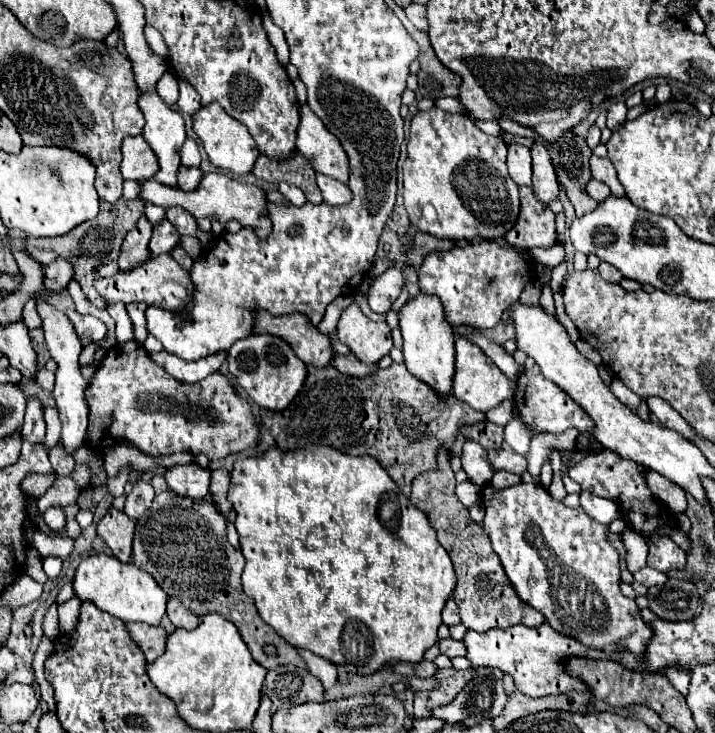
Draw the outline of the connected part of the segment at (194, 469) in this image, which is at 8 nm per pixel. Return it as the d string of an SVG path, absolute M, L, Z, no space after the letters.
M178 464L164 474L168 486L186 498L204 498L210 486L210 472L194 464Z

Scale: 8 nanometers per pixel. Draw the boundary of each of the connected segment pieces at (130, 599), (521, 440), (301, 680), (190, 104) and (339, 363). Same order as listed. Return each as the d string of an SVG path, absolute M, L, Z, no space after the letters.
M92 554L84 558L74 576L74 592L80 600L92 600L102 612L108 612L122 622L146 622L158 626L166 612L166 592L150 574L136 568L132 562L122 564L114 556Z
M512 418L506 426L504 426L504 440L522 456L528 454L530 450L530 440L532 434L528 430L524 430L522 422L518 422L518 418Z
M284 664L266 674L264 694L272 700L272 712L290 710L306 702L324 702L322 682L306 668Z
M178 76L176 80L178 80L178 86L180 86L180 98L178 98L180 110L186 112L186 114L194 114L200 108L200 96L196 94L194 86L188 80L184 80L182 76Z
M334 354L334 356L332 356L332 366L334 366L336 370L340 370L342 374L358 376L358 378L370 374L370 370L376 368L376 366L368 366L368 364L364 364L364 362L358 362L358 360L354 358L354 354L346 354L346 356Z

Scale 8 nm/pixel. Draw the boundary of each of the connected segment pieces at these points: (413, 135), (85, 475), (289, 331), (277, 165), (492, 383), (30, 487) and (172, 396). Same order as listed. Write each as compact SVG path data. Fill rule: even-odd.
M432 108L428 112L416 112L410 124L408 138L408 158L404 162L404 208L412 226L420 232L430 232L436 238L464 238L470 240L474 236L482 236L488 240L502 238L518 218L520 198L518 186L506 172L506 144L498 136L488 136L474 126L468 116L450 114L440 108ZM422 202L428 202L436 208L438 220L436 224L428 224L422 216Z
M76 464L74 472L72 472L72 478L78 482L80 488L90 488L90 470L86 468L86 464Z
M256 310L252 334L272 334L286 340L296 356L304 364L312 366L328 366L330 354L334 354L330 338L318 332L318 328L312 326L310 320L302 314L272 316L264 310Z
M300 152L292 154L288 160L274 160L274 158L266 158L260 156L254 162L254 170L250 172L252 176L256 176L258 180L266 180L266 182L288 182L298 186L308 202L312 204L322 204L322 194L316 186L316 172L310 166L308 158L304 158Z
M456 338L456 374L454 374L454 388L452 394L472 406L474 410L488 412L498 406L506 398L514 398L516 382L500 372L500 368L472 342L466 338Z
M28 474L22 482L20 482L20 490L24 494L44 494L52 484L54 484L56 476L54 474Z
M136 340L116 344L106 352L102 364L96 370L94 382L86 388L86 400L90 402L88 444L96 450L100 450L100 442L106 448L108 444L114 444L126 438L140 452L150 456L176 454L176 452L190 452L190 454L204 452L210 456L210 460L220 460L220 458L226 458L228 454L256 448L260 438L260 428L250 410L248 400L234 390L234 386L230 384L226 376L222 376L220 372L214 372L194 384L180 382L172 378L162 366L154 364L150 360L150 354L144 350L144 346L138 344Z

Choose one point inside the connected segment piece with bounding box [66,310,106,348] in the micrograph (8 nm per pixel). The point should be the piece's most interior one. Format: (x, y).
(89, 329)

